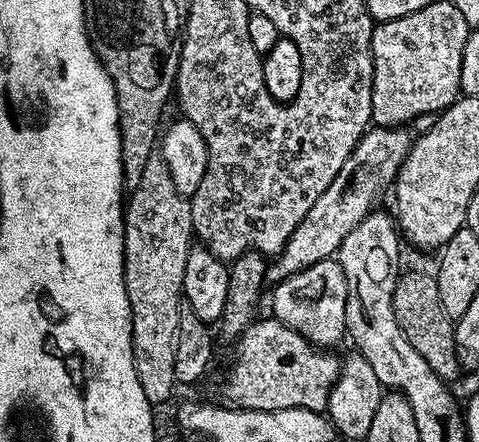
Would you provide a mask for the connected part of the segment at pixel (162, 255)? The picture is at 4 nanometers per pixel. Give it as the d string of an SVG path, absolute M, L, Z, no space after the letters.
M153 154L138 178L138 186L131 189L124 210L124 281L126 294L130 298L132 315L132 349L134 350L134 370L142 391L154 406L164 404L178 388L174 378L174 354L178 350L178 330L180 329L180 305L184 300L184 275L186 274L186 254L194 247L192 231L192 206L189 197L183 196L170 178L170 170L159 155Z

